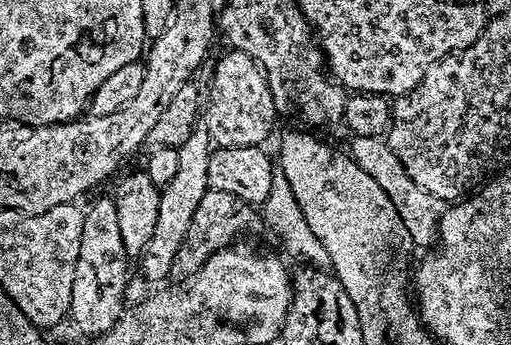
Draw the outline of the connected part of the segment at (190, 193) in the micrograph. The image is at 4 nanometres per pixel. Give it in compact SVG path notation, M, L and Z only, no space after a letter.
M196 125L191 131L189 140L177 147L177 172L173 180L159 191L161 209L157 212L157 228L153 237L141 255L143 274L151 282L159 282L162 278L172 277L173 256L177 256L177 248L181 248L181 240L185 240L185 232L189 232L189 224L193 222L193 212L197 212L197 204L201 204L201 196L209 189L209 156L213 143L206 125Z

